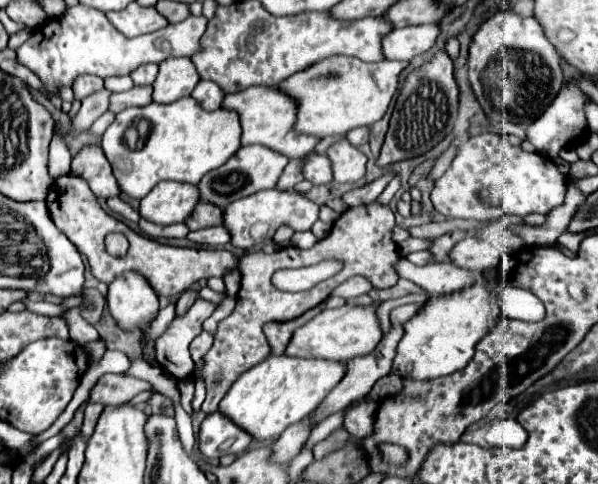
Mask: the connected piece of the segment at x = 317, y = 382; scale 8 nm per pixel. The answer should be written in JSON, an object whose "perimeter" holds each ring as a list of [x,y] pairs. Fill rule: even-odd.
{"perimeter":[[[268,355],[258,367],[252,367],[238,377],[222,399],[220,413],[230,417],[256,441],[278,439],[288,425],[302,421],[324,401],[326,393],[330,393],[330,389],[342,381],[342,373],[346,373],[346,363],[340,361]]]}

